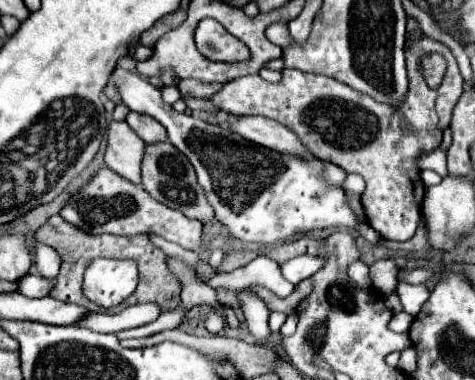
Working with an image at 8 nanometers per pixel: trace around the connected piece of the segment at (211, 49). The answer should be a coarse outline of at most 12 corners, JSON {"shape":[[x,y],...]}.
{"shape":[[210,18],[198,24],[196,46],[214,62],[242,62],[248,46]]}

